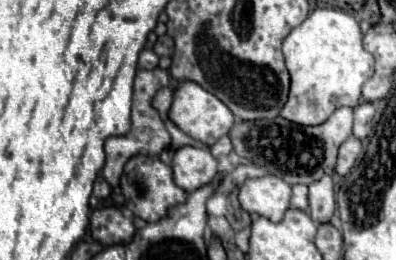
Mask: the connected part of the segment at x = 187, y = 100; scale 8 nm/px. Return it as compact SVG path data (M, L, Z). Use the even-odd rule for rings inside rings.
M180 82L178 88L174 90L174 100L172 106L168 110L168 118L188 136L192 136L194 140L212 146L220 136L228 134L230 128L234 126L234 114L228 110L226 104L222 104L214 94L206 92L202 86L198 86L196 82Z

